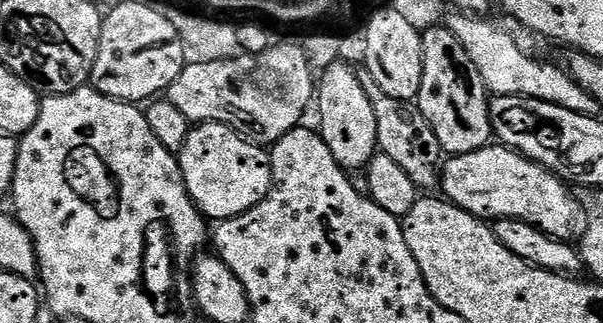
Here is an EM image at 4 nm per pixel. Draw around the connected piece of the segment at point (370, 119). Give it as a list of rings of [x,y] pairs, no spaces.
[[[338,60],[333,65],[324,66],[323,72],[325,74],[320,74],[316,90],[320,114],[323,115],[321,137],[342,169],[364,170],[379,151],[375,107],[371,107],[371,99],[367,99],[367,91],[363,91],[363,83],[359,83],[357,69],[352,64]]]

